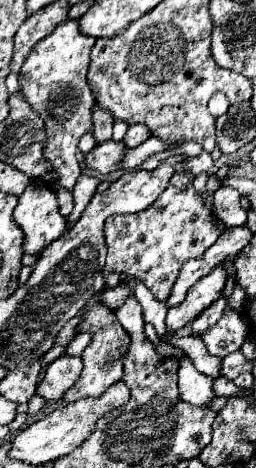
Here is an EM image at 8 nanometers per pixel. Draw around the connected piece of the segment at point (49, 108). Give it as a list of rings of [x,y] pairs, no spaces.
[[[78,18],[62,22],[52,34],[42,38],[26,58],[20,70],[20,92],[30,102],[30,106],[40,114],[46,124],[46,160],[58,172],[58,184],[72,190],[80,172],[76,158],[76,148],[80,136],[92,128],[92,106],[94,96],[86,82],[86,72],[90,64],[90,50],[96,38],[84,36],[80,32]]]

